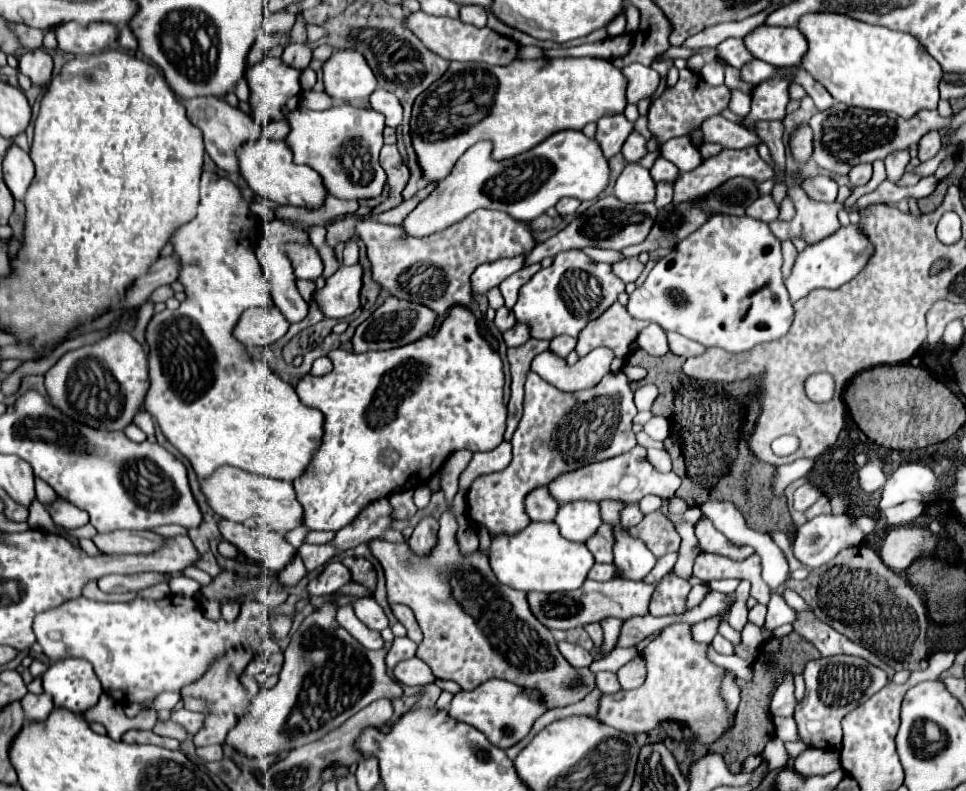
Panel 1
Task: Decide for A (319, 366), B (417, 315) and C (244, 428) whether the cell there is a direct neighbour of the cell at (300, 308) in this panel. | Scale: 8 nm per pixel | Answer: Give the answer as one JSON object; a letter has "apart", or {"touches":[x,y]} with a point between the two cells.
{"A":"apart","B":"apart","C":{"touches":[271,297]}}

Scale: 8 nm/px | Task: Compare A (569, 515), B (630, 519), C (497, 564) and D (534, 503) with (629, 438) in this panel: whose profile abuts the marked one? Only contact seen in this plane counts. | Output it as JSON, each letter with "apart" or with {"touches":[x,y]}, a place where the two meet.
{"A":"apart","B":"apart","C":{"touches":[514,532]},"D":{"touches":[525,497]}}

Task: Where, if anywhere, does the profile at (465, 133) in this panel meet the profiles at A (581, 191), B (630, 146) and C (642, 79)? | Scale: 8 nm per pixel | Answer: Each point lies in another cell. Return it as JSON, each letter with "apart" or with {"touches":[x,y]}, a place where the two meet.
{"A":{"touches":[533,147]},"B":"apart","C":{"touches":[627,84]}}

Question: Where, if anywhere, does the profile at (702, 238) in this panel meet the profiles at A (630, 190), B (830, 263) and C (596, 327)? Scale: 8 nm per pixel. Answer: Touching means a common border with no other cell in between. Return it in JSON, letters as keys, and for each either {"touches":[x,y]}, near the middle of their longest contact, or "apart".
{"A":"apart","B":{"touches":[787,291]},"C":{"touches":[633,316]}}

